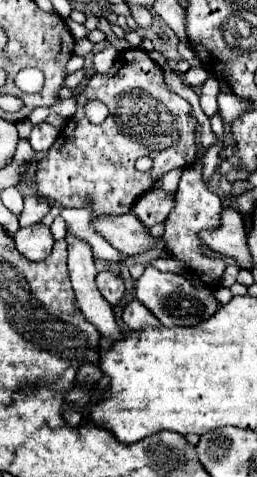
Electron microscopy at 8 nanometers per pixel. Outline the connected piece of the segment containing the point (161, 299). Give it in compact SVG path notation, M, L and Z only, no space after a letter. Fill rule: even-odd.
M147 266L143 276L137 280L137 300L143 302L163 326L195 326L201 324L203 320L209 320L217 310L219 302L213 296L213 290L207 288L205 284L193 286L185 276L181 274L163 274L155 270L153 266ZM181 290L183 290L183 300L181 300Z

